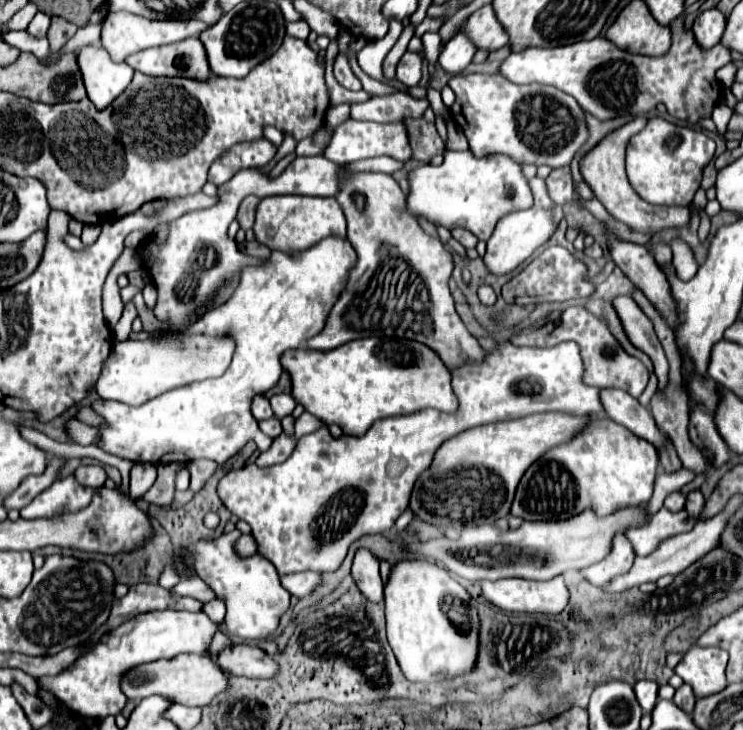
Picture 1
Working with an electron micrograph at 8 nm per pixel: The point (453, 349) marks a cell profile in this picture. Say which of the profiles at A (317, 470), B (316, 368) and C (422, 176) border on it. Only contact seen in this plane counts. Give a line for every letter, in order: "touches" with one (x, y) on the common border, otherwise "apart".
A: touches (471, 364)
B: touches (387, 336)
C: touches (407, 211)

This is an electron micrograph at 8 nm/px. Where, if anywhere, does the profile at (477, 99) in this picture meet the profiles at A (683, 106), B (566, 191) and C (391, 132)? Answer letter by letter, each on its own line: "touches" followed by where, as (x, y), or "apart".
A: touches (545, 84)
B: touches (560, 166)
C: apart

